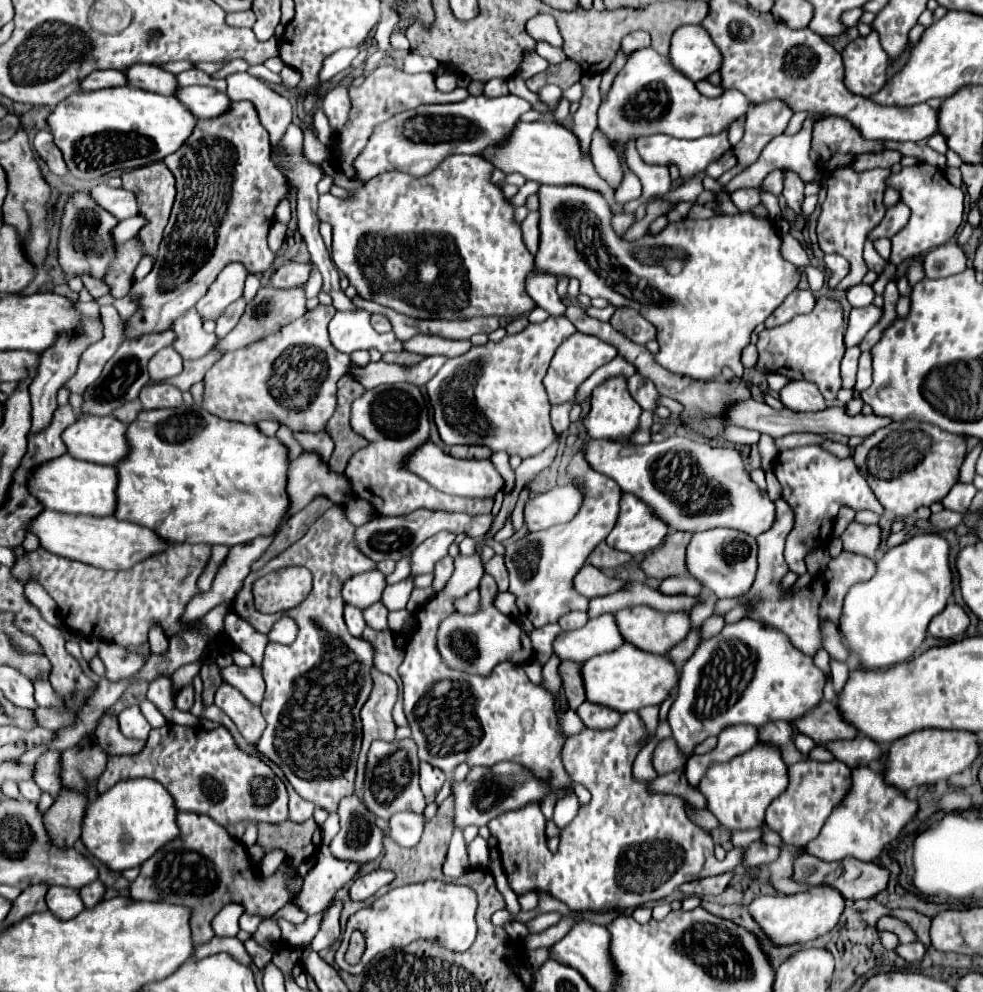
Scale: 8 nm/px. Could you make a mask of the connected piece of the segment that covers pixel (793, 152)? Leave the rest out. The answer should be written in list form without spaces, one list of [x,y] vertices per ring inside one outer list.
[[[807,117],[805,122],[803,122],[803,126],[801,126],[801,130],[799,130],[797,134],[793,134],[793,136],[781,134],[781,136],[773,138],[773,140],[767,144],[767,148],[761,152],[759,160],[757,160],[755,164],[747,166],[743,172],[739,172],[727,186],[723,186],[723,192],[735,192],[735,190],[739,190],[739,188],[755,188],[755,186],[759,186],[761,180],[763,180],[769,172],[773,172],[775,168],[791,168],[791,170],[795,170],[803,180],[813,182],[813,180],[817,178],[817,166],[811,162],[809,150],[811,150],[812,128],[815,120],[815,117]]]

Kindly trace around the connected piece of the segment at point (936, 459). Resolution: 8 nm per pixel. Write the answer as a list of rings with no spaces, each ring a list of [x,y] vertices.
[[[893,422],[873,432],[855,448],[853,460],[883,508],[897,518],[907,518],[921,506],[941,502],[959,480],[959,468],[967,456],[965,436],[949,434],[925,422]]]

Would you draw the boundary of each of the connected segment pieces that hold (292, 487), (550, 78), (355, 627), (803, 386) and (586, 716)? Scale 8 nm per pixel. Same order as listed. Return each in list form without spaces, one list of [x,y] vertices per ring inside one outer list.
[[[305,450],[289,466],[289,496],[293,496],[291,514],[305,508],[315,496],[327,496],[327,498],[331,498],[331,502],[341,504],[347,498],[351,498],[351,482],[349,482],[349,478],[345,474],[333,472],[329,468],[329,464],[325,460],[321,460],[321,456],[315,450]]]
[[[565,60],[561,64],[551,64],[545,72],[531,76],[525,80],[527,88],[531,92],[537,92],[541,86],[545,84],[557,84],[561,90],[567,90],[569,86],[573,86],[577,80],[581,78],[581,68],[577,68],[577,62],[573,60]]]
[[[345,606],[345,624],[349,628],[349,632],[355,636],[355,638],[361,638],[363,636],[363,630],[367,628],[365,624],[365,618],[363,618],[363,612],[355,606]]]
[[[805,380],[789,382],[779,392],[779,398],[781,398],[783,406],[793,412],[817,412],[817,410],[827,408],[827,402],[823,400],[817,386],[813,382],[805,382]]]
[[[583,702],[577,708],[577,714],[581,716],[587,728],[613,728],[621,720],[621,714],[601,704],[593,704],[593,702]]]

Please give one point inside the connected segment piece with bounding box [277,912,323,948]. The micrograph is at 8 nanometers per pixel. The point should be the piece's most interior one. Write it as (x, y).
(294, 935)

